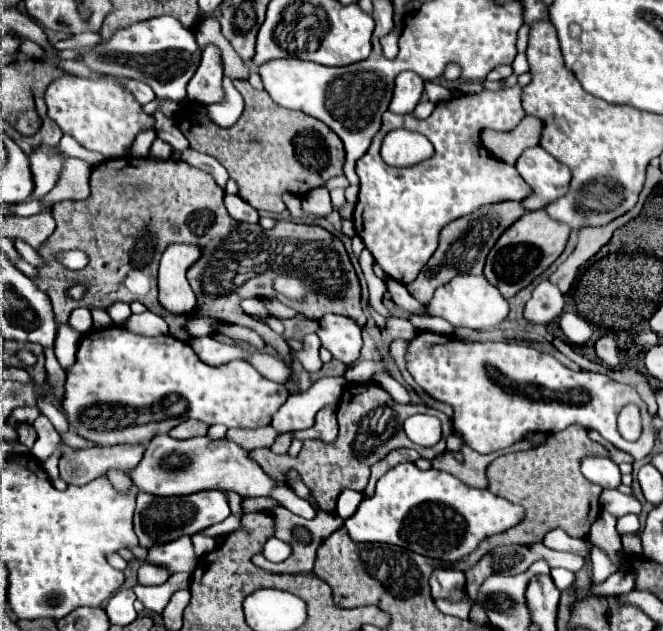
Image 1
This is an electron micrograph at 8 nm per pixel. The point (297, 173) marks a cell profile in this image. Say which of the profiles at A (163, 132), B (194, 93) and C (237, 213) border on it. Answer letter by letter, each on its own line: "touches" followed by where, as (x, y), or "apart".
A: touches (182, 133)
B: touches (197, 102)
C: touches (248, 202)

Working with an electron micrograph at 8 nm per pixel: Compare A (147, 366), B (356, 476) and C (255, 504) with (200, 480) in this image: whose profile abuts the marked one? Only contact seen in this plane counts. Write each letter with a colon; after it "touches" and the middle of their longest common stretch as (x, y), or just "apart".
A: touches (156, 435)
B: touches (264, 471)
C: touches (264, 496)

